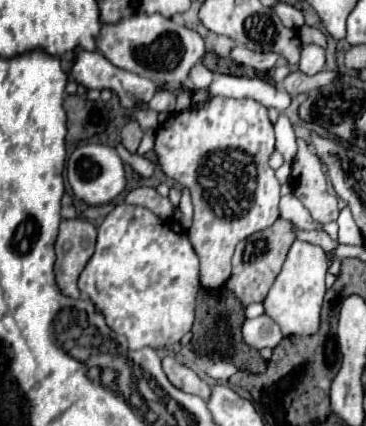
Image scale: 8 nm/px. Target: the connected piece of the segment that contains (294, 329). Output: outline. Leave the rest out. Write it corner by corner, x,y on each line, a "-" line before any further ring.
296,240
290,246
282,272
278,274
276,282
272,284
272,288
264,300
266,314
280,326
282,334
310,336
310,334
318,332
320,310
322,310
324,292
326,292
326,284
324,284
326,272
328,272
326,254
320,246
310,244
310,242
300,242
300,240

